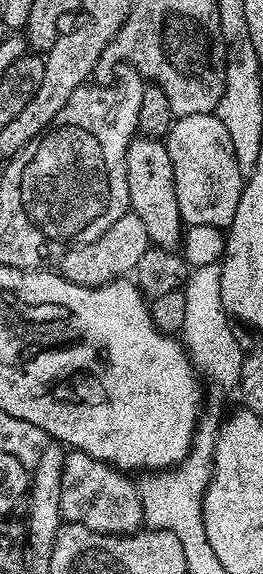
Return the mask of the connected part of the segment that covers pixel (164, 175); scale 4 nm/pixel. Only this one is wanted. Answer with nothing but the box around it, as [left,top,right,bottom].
[127,137,183,250]

